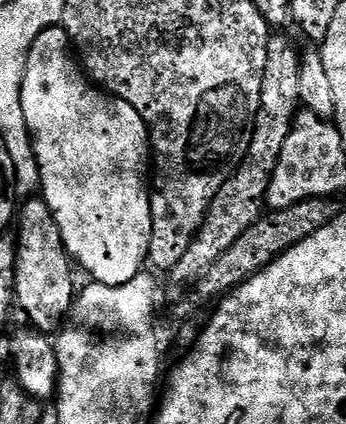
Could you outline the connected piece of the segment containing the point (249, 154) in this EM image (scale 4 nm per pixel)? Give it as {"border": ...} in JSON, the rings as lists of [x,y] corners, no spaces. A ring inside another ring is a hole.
{"border":[[[273,34],[269,38],[265,74],[261,78],[261,102],[255,112],[255,129],[253,138],[249,138],[249,150],[245,150],[245,158],[235,173],[225,181],[221,190],[217,190],[213,202],[209,202],[203,225],[196,230],[189,250],[181,254],[181,262],[177,262],[177,266],[169,273],[173,283],[194,285],[199,276],[263,215],[269,182],[273,178],[273,170],[277,170],[277,158],[281,158],[281,149],[285,146],[285,138],[289,136],[291,123],[301,110],[300,59],[301,52],[285,37]]]}

